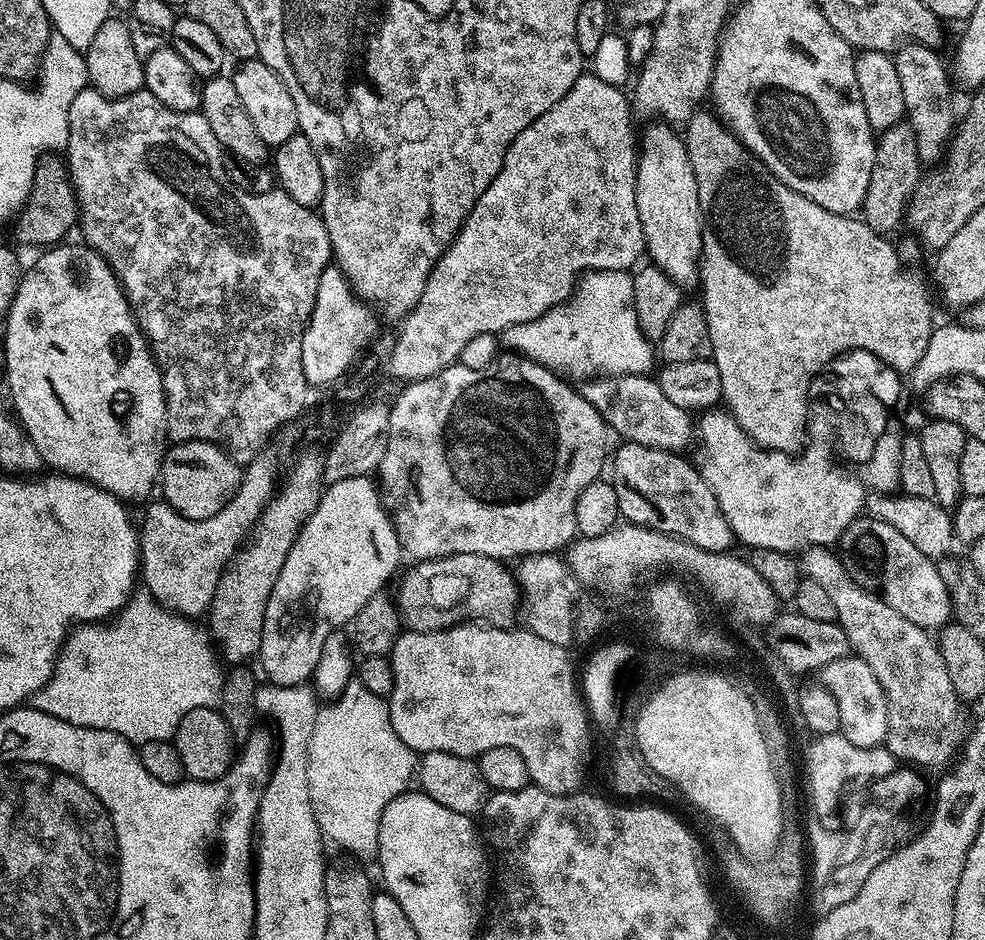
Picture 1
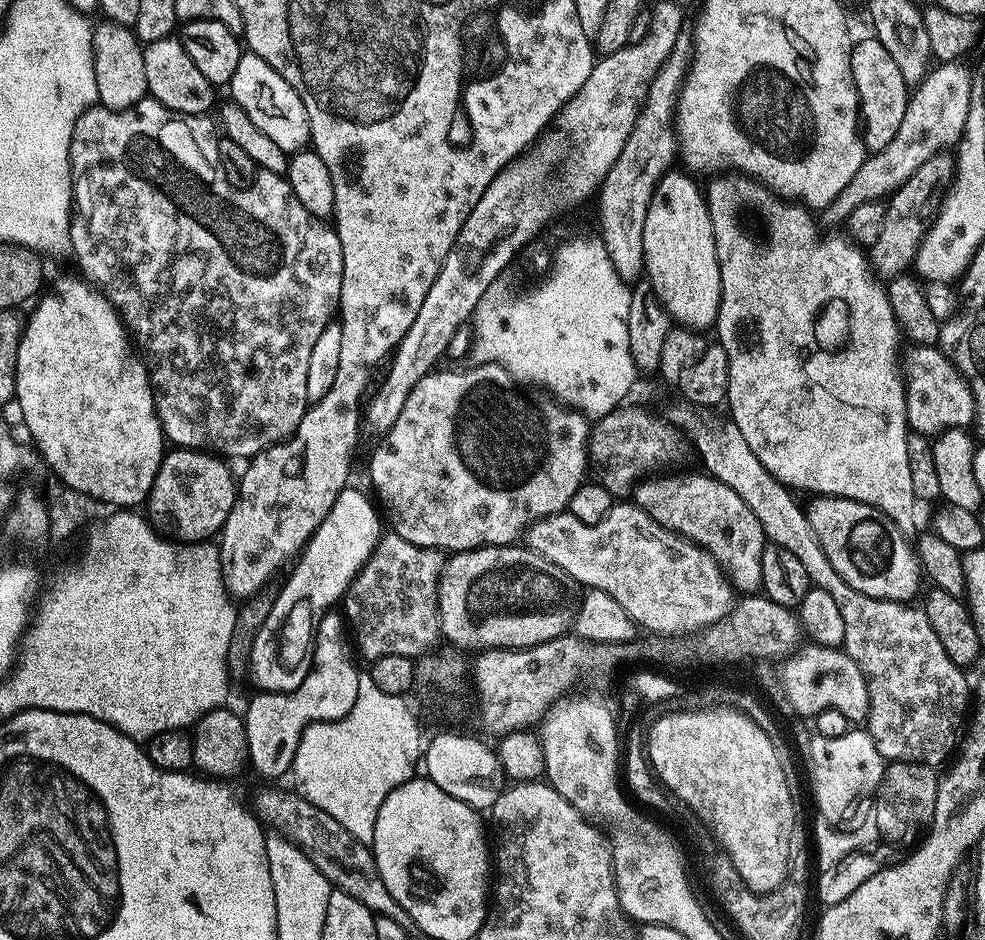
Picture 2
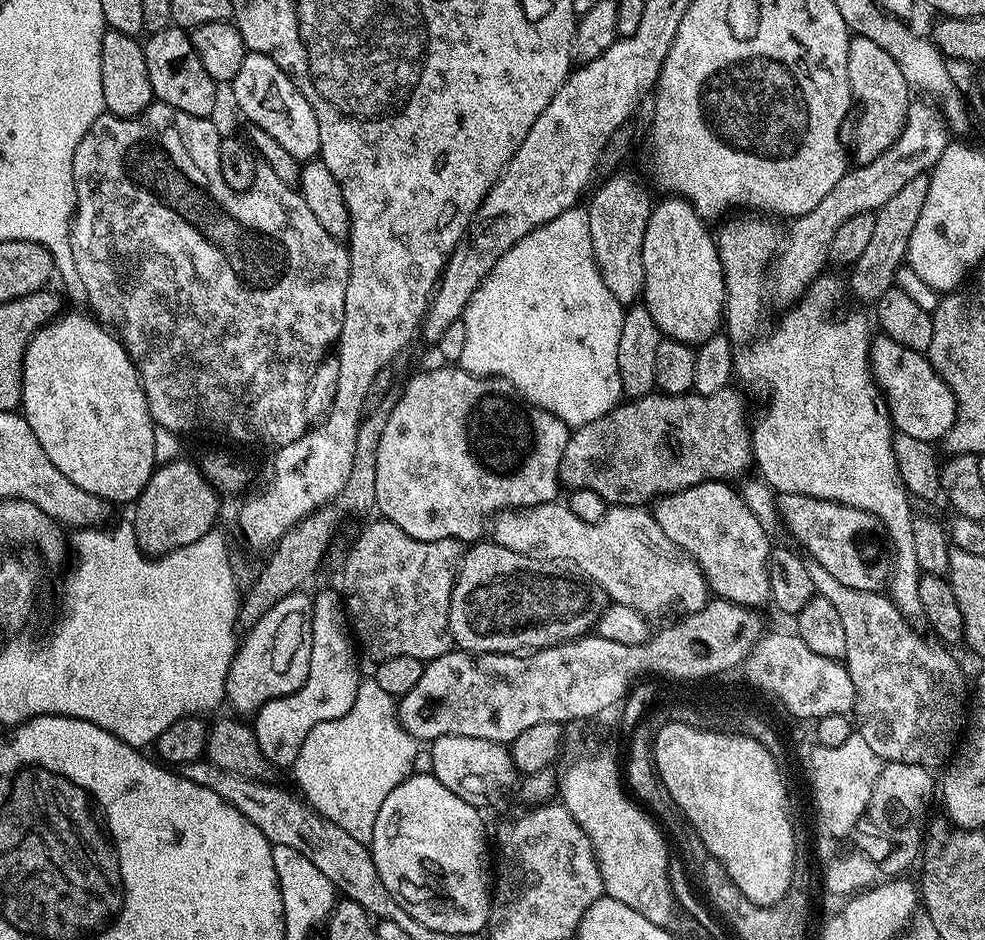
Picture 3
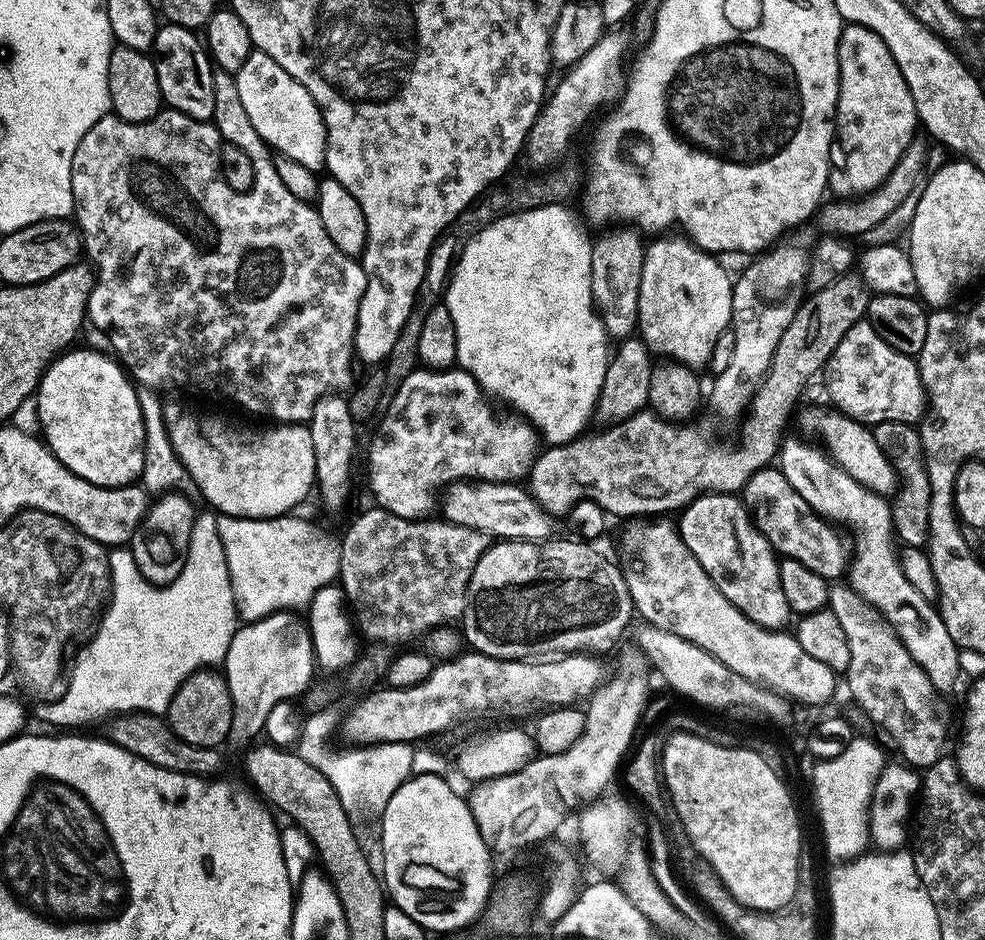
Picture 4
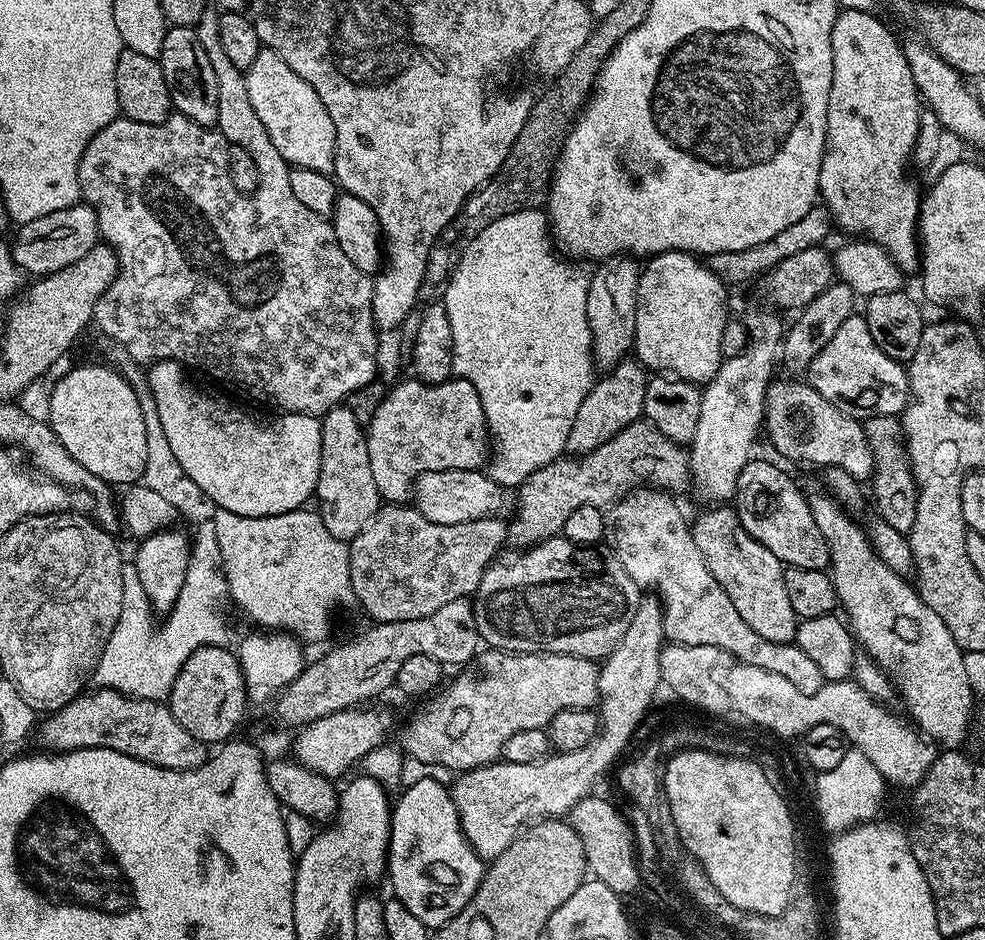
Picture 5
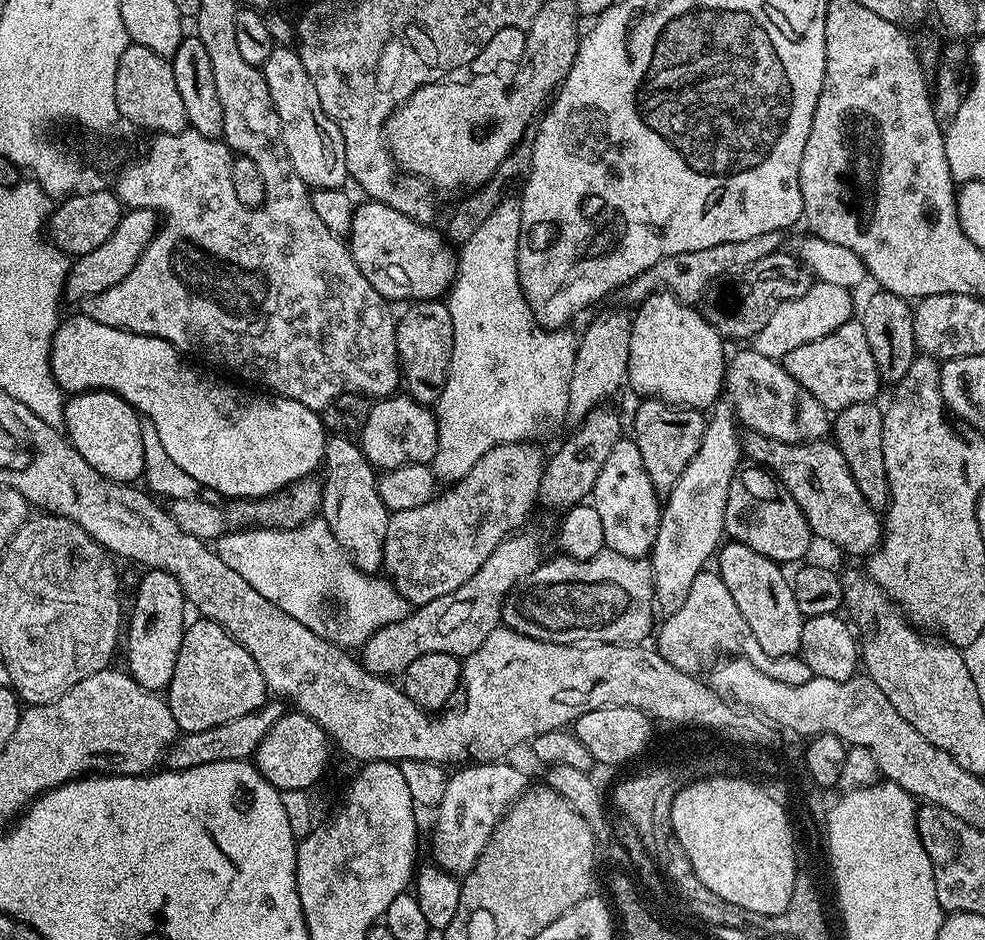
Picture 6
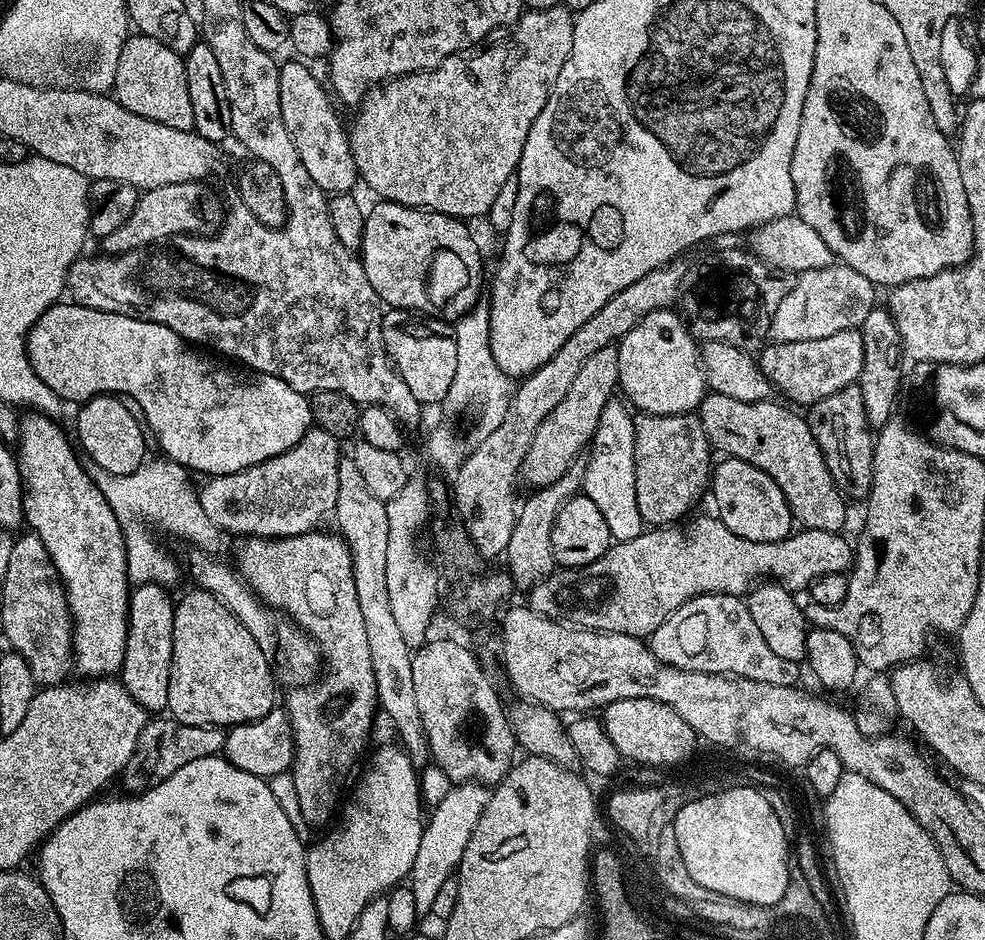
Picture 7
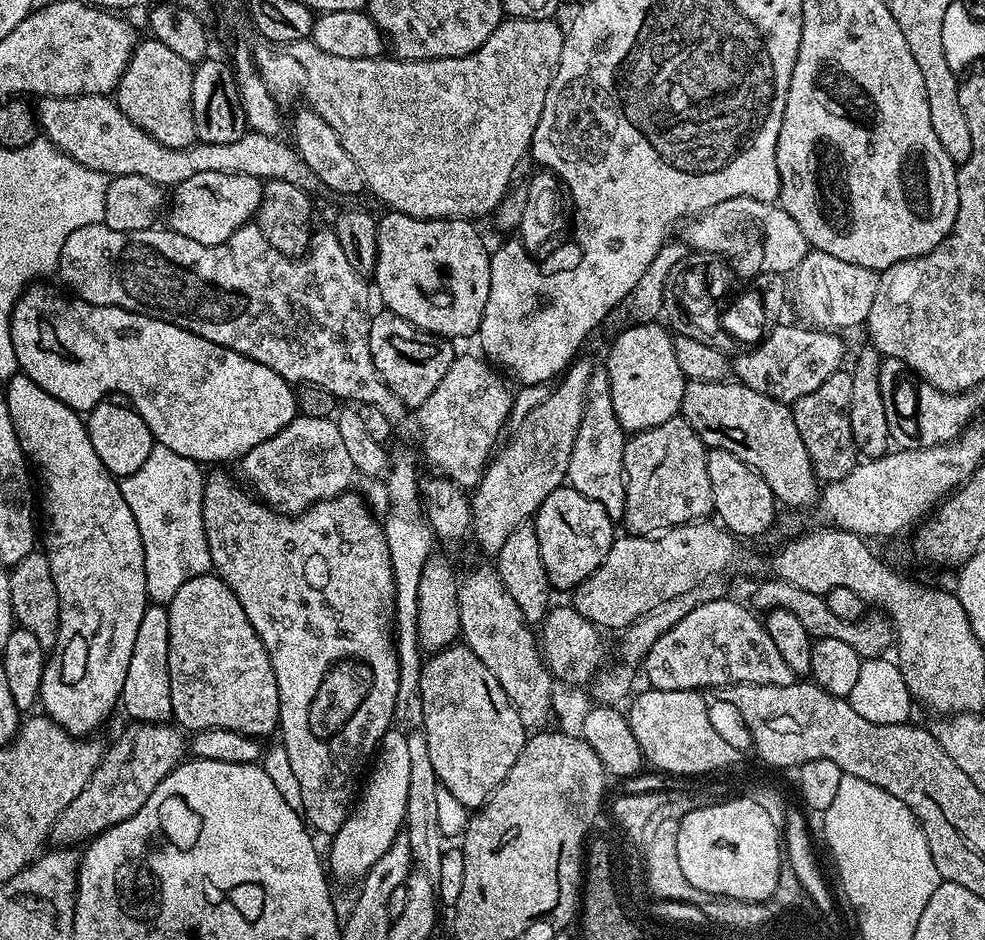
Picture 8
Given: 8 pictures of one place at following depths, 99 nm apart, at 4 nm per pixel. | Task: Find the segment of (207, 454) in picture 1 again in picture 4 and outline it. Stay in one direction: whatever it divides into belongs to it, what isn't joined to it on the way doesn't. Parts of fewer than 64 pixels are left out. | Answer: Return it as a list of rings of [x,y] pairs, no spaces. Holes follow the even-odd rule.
[[[171,490],[157,495],[149,503],[148,512],[130,541],[130,551],[138,570],[152,584],[169,584],[178,578],[188,557],[188,547],[196,530],[198,508],[179,494],[179,491]]]

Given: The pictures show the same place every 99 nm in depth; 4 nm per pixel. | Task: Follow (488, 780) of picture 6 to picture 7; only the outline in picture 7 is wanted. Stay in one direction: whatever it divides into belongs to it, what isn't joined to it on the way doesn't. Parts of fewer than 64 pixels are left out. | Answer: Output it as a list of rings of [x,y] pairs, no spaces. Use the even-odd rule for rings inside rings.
[[[479,782],[453,783],[446,798],[442,798],[442,802],[438,802],[431,809],[432,817],[430,815],[427,817],[422,842],[418,842],[418,855],[414,857],[414,866],[410,873],[410,887],[414,894],[414,906],[418,906],[418,917],[424,918],[431,913],[434,898],[438,898],[438,890],[442,890],[442,886],[446,886],[446,882],[453,879],[454,873],[459,869],[462,854],[466,854],[466,842],[470,842],[470,838],[482,818],[489,795],[489,789]]]

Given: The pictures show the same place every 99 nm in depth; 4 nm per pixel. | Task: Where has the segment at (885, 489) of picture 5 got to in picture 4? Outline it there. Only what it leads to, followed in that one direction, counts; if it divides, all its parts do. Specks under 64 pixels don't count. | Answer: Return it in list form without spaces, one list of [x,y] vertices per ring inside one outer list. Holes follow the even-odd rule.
[[[882,422],[875,425],[871,431],[878,446],[892,461],[896,475],[902,481],[902,487],[891,501],[892,521],[896,526],[899,543],[909,548],[924,548],[931,534],[930,498],[932,497],[932,487],[924,460],[924,447],[920,441],[920,433],[913,425],[902,422]]]

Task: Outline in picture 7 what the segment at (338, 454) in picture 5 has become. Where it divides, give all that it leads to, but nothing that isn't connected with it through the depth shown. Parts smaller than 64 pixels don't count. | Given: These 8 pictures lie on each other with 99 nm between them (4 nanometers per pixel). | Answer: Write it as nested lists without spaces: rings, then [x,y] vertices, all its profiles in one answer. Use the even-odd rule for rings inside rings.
[[[350,458],[341,459],[338,466],[338,498],[334,509],[336,516],[335,527],[339,535],[343,536],[352,555],[352,569],[354,570],[354,588],[358,590],[358,604],[362,610],[362,622],[366,622],[366,638],[370,641],[370,662],[374,665],[374,678],[376,682],[376,697],[379,707],[392,719],[396,732],[400,735],[399,743],[402,745],[412,764],[418,770],[429,763],[428,739],[422,726],[422,718],[418,714],[418,701],[414,695],[414,670],[412,669],[413,649],[408,647],[406,638],[398,630],[398,622],[394,622],[394,614],[390,611],[390,596],[386,590],[386,545],[390,543],[390,522],[386,518],[387,503],[374,494],[366,486],[358,466]]]

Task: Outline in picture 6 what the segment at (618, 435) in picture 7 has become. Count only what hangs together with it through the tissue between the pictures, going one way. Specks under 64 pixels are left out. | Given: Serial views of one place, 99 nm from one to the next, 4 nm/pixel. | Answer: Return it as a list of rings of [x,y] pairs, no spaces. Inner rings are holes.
[[[621,438],[610,450],[606,462],[602,462],[602,470],[598,470],[590,503],[594,510],[598,510],[607,551],[637,558],[647,557],[651,553],[660,525],[662,500],[646,474],[646,466],[642,466],[642,454],[638,454],[635,439]]]

